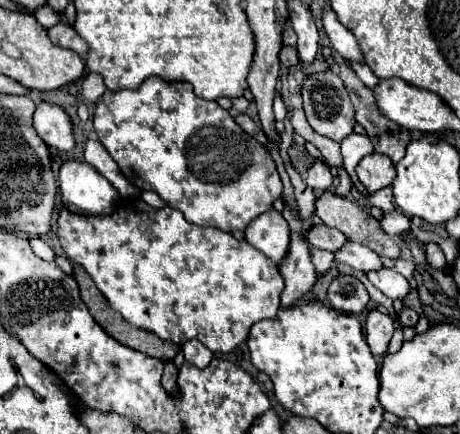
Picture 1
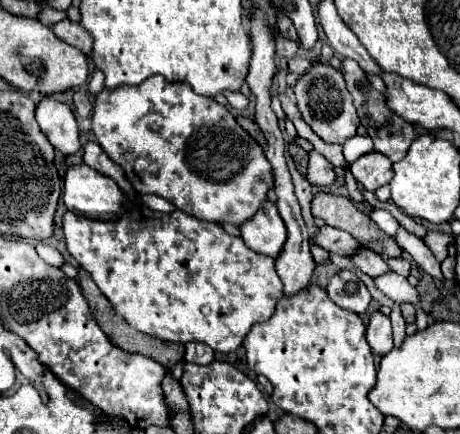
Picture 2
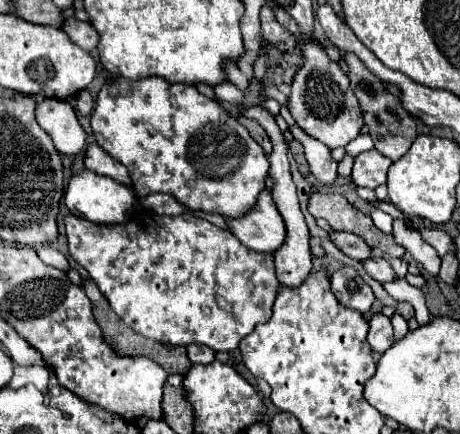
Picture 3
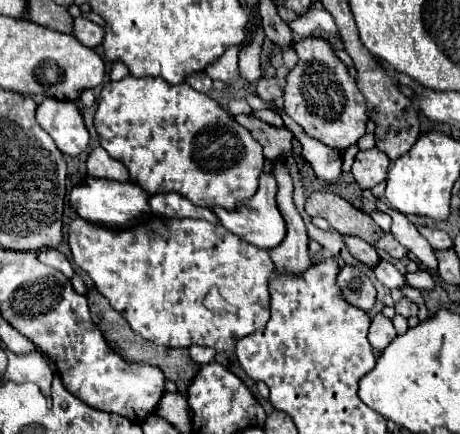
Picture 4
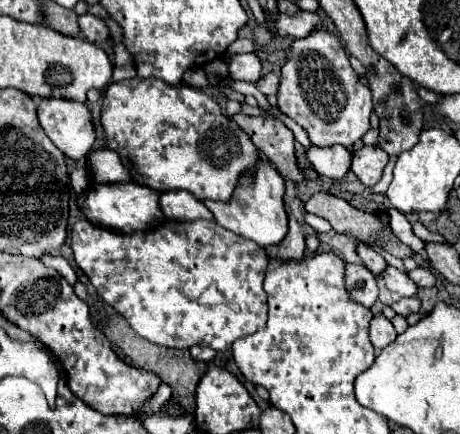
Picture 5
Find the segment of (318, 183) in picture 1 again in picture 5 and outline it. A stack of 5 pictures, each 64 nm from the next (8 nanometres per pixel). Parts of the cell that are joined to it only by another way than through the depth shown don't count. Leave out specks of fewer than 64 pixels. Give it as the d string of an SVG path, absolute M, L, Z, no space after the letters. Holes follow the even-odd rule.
M310 144L306 148L306 156L312 162L314 170L324 176L324 178L332 178L332 180L340 180L346 176L346 172L350 170L350 152L346 148L340 146L332 146L332 148L320 148L316 144Z

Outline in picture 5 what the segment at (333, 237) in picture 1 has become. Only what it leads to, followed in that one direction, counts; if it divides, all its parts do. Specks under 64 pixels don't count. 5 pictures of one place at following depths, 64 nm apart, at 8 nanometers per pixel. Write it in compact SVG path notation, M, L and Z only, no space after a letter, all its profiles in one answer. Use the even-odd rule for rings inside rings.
M356 240L356 254L360 256L360 260L364 262L364 266L374 274L374 276L380 276L380 272L384 272L384 268L388 266L386 260L368 244Z

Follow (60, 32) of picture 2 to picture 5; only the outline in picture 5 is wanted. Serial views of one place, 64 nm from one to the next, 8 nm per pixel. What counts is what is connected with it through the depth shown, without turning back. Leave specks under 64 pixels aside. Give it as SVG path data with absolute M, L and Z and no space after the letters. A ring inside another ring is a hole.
M92 14L80 16L80 18L78 18L78 24L80 24L80 36L82 36L84 40L88 40L90 44L102 46L102 44L106 44L106 40L110 38L110 32L108 32L106 24L104 24L100 18L92 16Z

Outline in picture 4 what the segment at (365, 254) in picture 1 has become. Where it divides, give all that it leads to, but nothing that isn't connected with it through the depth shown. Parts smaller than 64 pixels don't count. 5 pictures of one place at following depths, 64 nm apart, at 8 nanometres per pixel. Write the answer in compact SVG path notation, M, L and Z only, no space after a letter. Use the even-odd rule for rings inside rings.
M378 260L378 264L372 266L372 272L374 272L374 276L376 276L386 288L390 288L390 290L400 288L400 286L406 284L406 278L404 278L390 262L386 262L386 260Z

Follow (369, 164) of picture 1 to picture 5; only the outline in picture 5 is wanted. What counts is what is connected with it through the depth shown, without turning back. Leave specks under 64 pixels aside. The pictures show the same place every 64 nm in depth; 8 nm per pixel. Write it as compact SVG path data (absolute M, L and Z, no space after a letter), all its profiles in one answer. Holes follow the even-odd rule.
M364 146L352 158L352 172L364 186L374 186L382 178L382 170L388 164L388 154L378 146Z

